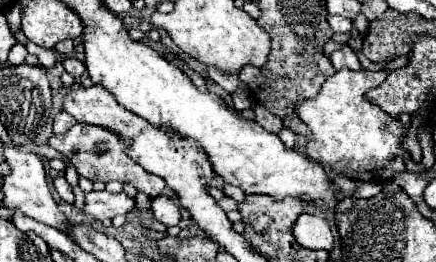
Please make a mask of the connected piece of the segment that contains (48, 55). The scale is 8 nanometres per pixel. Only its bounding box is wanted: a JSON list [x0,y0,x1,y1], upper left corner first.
[26,41,56,67]

